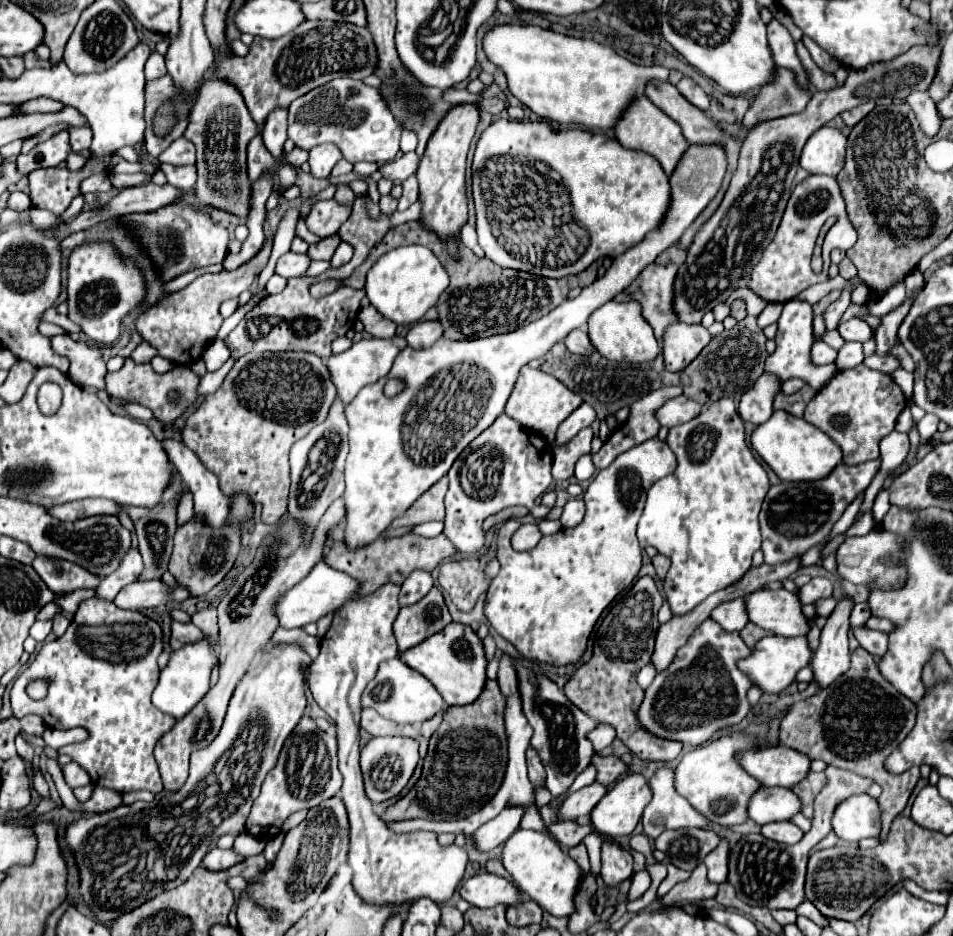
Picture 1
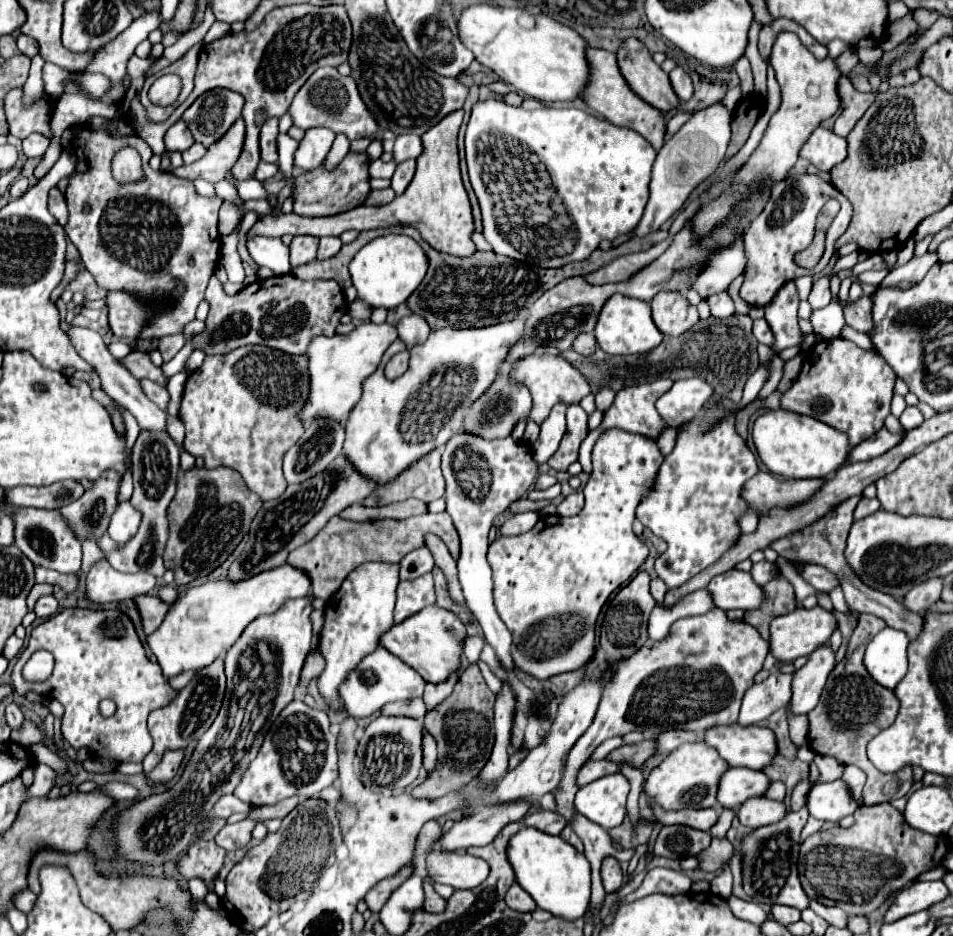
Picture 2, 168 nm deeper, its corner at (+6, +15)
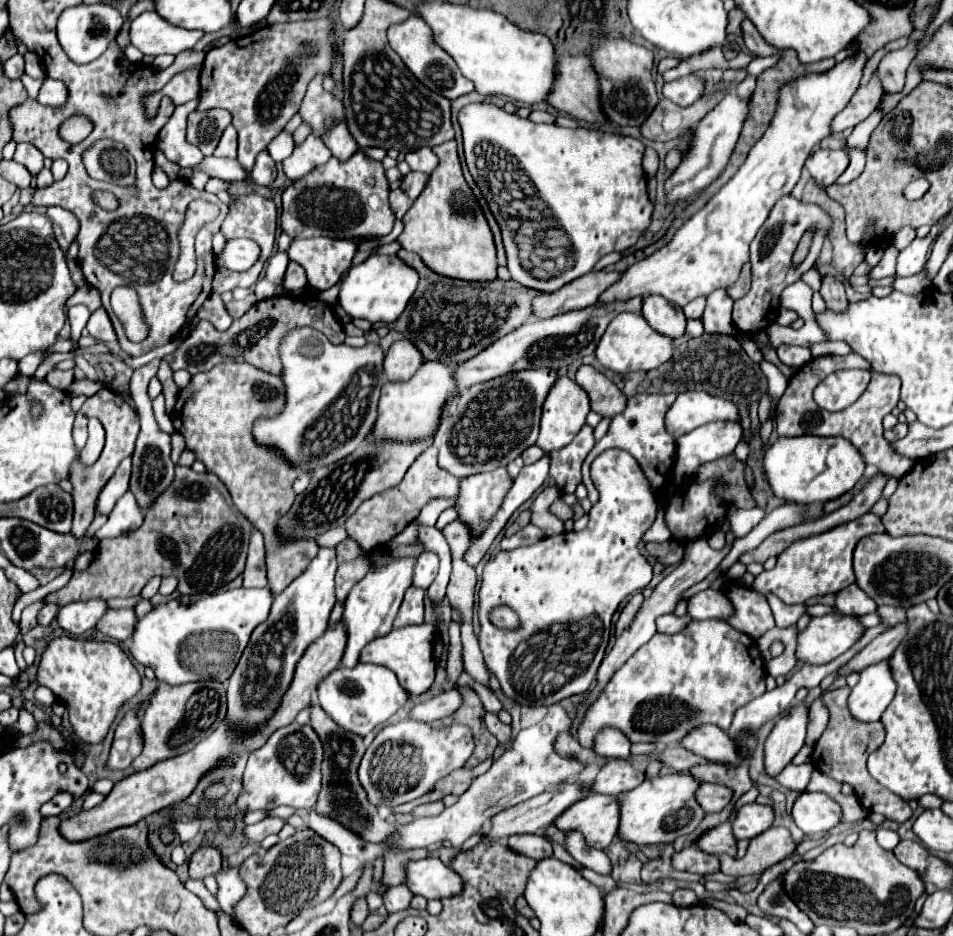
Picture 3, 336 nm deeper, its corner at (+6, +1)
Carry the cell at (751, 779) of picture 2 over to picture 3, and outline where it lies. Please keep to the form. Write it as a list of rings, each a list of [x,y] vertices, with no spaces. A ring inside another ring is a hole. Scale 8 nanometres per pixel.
[[[703,783],[697,791],[697,801],[705,807],[707,813],[721,813],[733,799],[733,791],[725,785]]]

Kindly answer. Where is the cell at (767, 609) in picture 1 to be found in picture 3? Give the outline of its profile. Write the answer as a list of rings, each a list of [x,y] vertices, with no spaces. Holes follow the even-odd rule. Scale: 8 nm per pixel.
[[[705,589],[699,591],[689,599],[687,613],[693,619],[721,619],[727,621],[733,617],[733,603],[725,595],[725,591],[715,591],[715,589]]]

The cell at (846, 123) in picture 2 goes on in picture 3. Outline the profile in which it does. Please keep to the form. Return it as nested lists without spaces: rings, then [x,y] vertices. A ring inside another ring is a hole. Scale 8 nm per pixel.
[[[845,145],[843,149],[849,153],[849,167],[847,167],[845,173],[837,179],[837,183],[851,183],[855,177],[861,175],[861,171],[863,171],[863,167],[865,167],[865,151],[855,149],[855,147],[849,147],[849,145]]]

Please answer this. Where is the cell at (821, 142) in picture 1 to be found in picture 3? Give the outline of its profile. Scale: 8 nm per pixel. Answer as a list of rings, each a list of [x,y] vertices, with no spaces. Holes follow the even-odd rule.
[[[817,149],[805,161],[811,177],[821,185],[827,187],[837,181],[837,177],[847,169],[849,157],[845,151],[831,151],[831,149]]]

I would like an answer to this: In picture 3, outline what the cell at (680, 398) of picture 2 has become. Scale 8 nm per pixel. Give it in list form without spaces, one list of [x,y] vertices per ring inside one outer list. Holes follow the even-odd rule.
[[[685,391],[677,395],[675,403],[667,411],[665,427],[673,439],[679,439],[699,425],[721,419],[739,421],[737,407],[733,407],[727,399],[705,395],[705,391]]]

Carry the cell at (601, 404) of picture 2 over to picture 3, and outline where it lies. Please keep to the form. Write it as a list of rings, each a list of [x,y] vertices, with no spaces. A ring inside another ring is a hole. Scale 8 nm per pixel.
[[[581,365],[577,369],[577,383],[587,391],[591,399],[591,411],[603,417],[615,417],[625,409],[627,397],[621,395],[621,391],[595,367]]]

